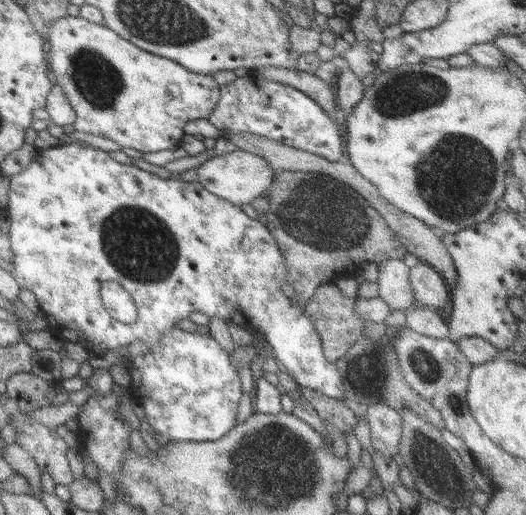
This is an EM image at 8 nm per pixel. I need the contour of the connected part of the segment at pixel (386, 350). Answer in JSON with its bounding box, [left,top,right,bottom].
[334,326,445,430]

